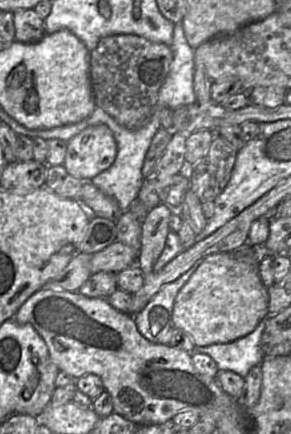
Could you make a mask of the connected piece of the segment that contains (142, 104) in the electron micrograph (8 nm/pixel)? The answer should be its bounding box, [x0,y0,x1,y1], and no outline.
[89,34,171,130]

